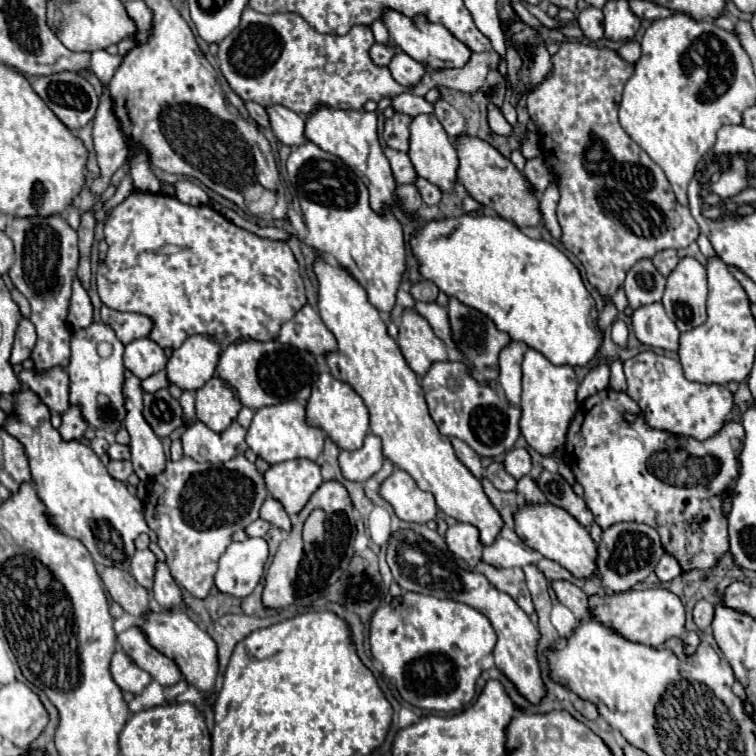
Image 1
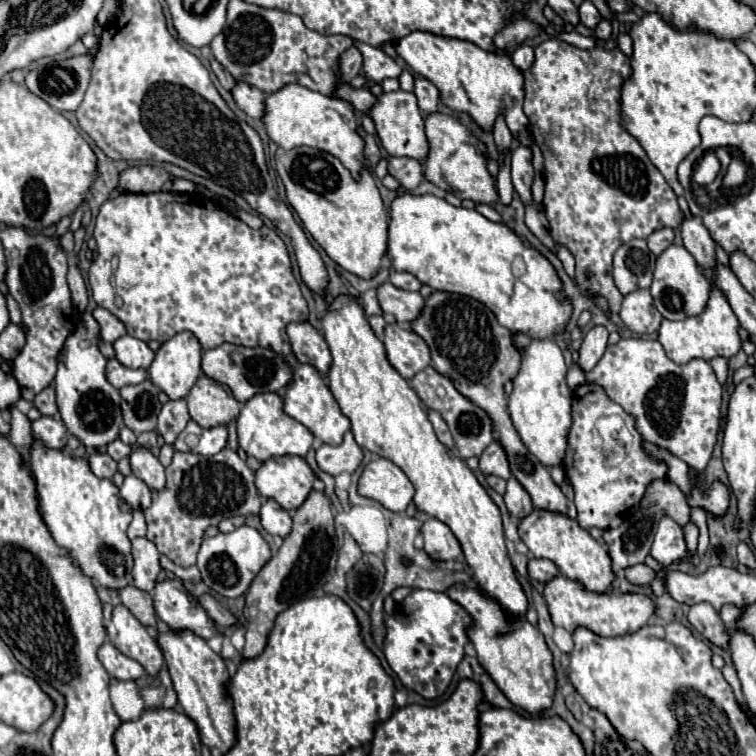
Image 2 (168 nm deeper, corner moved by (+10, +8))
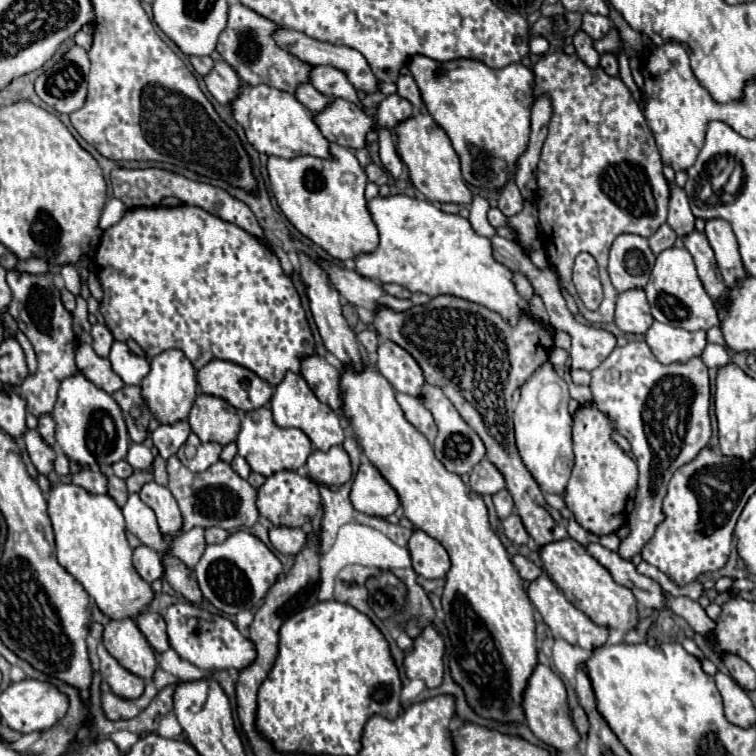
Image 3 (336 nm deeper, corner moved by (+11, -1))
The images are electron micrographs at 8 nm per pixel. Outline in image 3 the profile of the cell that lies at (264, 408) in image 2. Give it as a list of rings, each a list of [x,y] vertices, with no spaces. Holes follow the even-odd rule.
[[[257,408],[245,414],[237,438],[239,456],[243,456],[251,470],[263,476],[271,476],[279,470],[297,470],[305,466],[309,454],[313,452],[311,440],[299,428],[281,428],[273,420],[273,412],[269,408]]]

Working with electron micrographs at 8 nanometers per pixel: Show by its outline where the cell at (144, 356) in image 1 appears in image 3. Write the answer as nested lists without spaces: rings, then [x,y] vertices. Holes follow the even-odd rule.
[[[115,342],[109,354],[113,372],[125,384],[139,384],[149,374],[149,362],[141,356],[135,356],[125,342]]]

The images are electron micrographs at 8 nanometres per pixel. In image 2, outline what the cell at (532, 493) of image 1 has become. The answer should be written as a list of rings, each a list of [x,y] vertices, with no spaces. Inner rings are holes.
[[[514,477],[508,481],[504,503],[506,503],[510,515],[514,515],[518,521],[524,519],[526,515],[530,515],[534,511],[534,505],[530,501],[530,495],[526,493],[526,489]]]

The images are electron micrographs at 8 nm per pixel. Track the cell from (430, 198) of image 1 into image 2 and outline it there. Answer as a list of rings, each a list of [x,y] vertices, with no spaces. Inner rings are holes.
[[[388,157],[388,173],[408,191],[416,189],[424,179],[424,169],[418,159],[410,157]]]

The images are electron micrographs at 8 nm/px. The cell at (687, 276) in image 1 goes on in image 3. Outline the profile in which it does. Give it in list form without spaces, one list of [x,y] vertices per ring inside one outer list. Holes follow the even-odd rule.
[[[669,248],[657,256],[653,266],[649,284],[645,286],[645,294],[651,306],[651,314],[657,322],[685,328],[685,330],[709,330],[713,326],[721,326],[721,318],[709,294],[705,292],[701,278],[697,274],[693,256],[687,248]]]

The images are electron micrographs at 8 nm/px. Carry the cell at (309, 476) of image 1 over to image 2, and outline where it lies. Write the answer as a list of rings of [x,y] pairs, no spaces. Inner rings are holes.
[[[272,457],[256,471],[256,487],[262,497],[274,499],[282,509],[298,509],[312,491],[314,473],[302,457]]]

